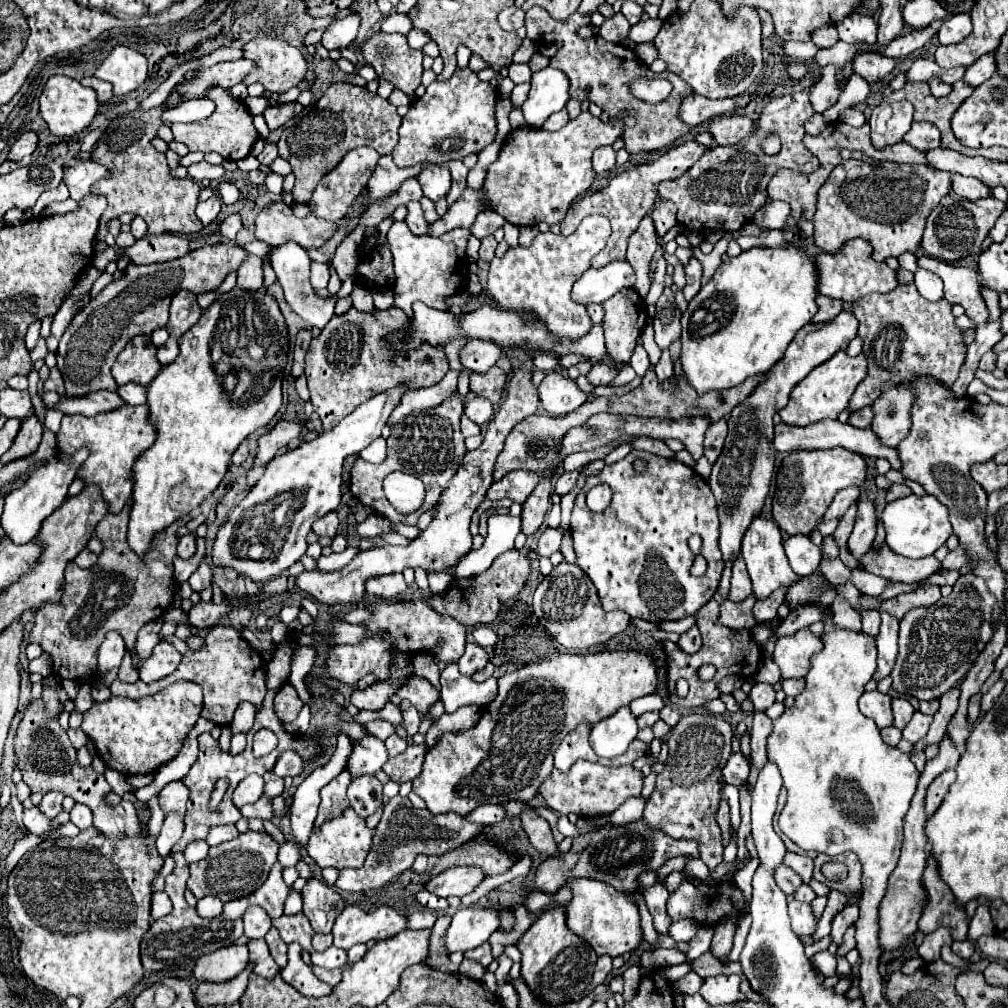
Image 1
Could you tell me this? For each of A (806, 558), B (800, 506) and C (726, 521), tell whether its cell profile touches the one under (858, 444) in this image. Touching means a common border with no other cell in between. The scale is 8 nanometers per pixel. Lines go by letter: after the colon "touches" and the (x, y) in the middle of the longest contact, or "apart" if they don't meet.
A: apart
B: touches (827, 449)
C: touches (773, 439)

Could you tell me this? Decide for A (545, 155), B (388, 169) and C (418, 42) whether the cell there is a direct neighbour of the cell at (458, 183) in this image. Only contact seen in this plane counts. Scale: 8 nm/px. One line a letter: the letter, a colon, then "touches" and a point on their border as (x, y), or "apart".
A: touches (459, 197)
B: apart
C: apart

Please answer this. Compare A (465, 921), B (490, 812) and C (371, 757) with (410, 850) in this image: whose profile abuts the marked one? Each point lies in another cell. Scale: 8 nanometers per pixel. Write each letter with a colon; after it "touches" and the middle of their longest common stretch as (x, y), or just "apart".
A: apart
B: touches (473, 822)
C: apart

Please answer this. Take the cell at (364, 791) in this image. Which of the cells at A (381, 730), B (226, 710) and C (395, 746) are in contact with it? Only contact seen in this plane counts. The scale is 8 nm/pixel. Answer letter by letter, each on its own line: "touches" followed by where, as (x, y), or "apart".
A: apart
B: apart
C: apart

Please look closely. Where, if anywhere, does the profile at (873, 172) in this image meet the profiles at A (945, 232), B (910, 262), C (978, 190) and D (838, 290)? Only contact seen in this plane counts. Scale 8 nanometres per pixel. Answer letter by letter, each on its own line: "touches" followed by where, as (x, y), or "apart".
A: touches (929, 214)
B: touches (905, 252)
C: touches (950, 182)
D: touches (863, 240)

